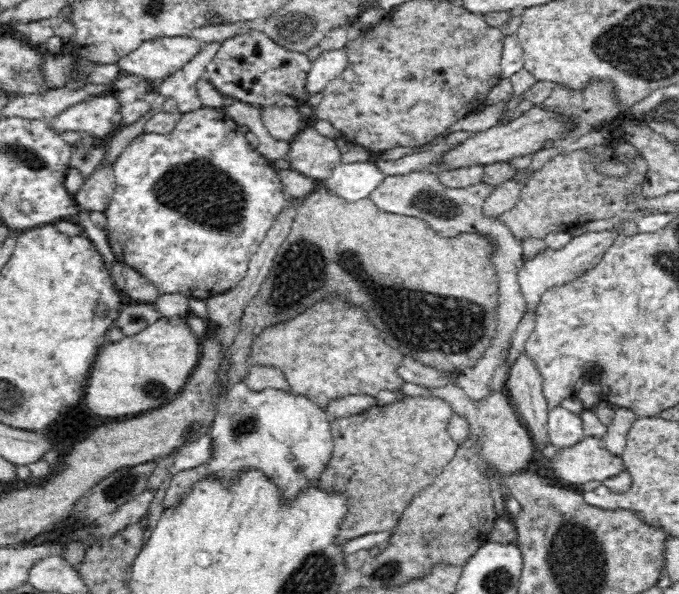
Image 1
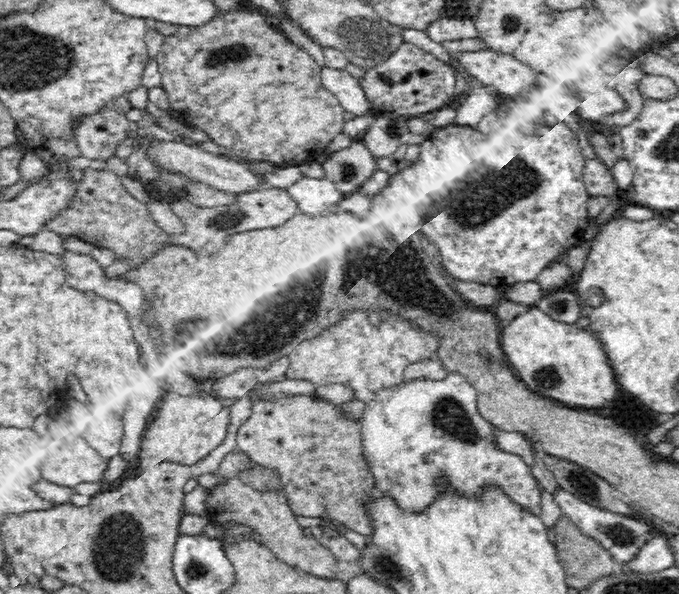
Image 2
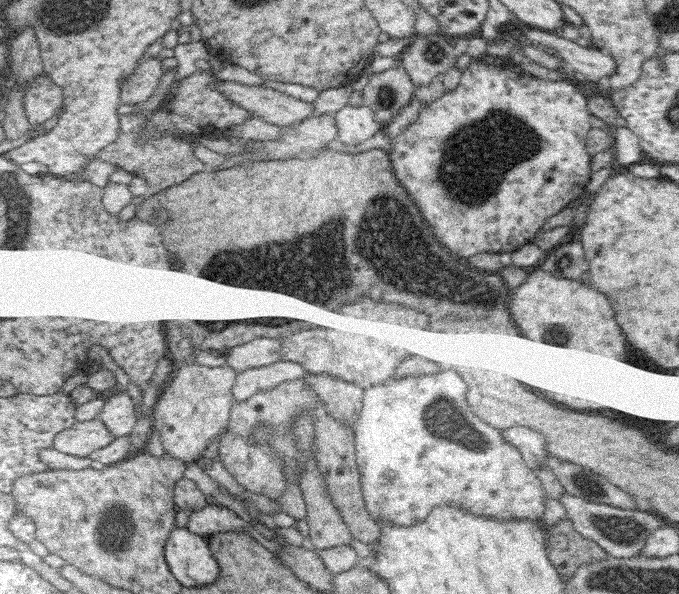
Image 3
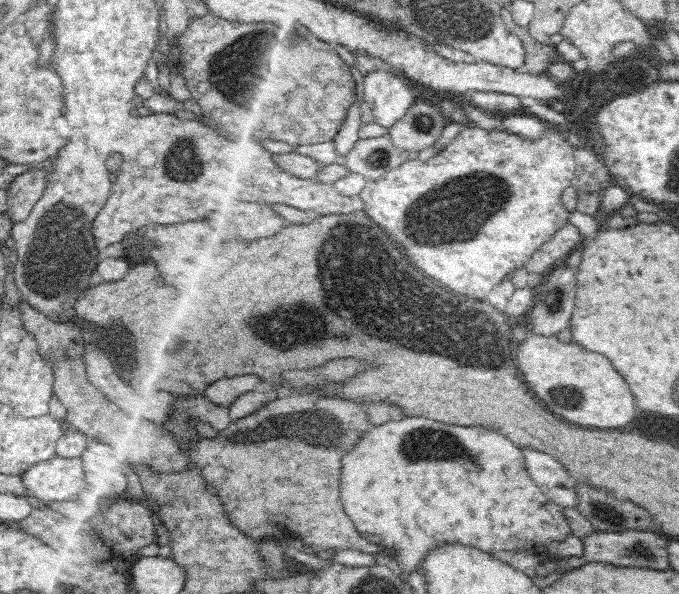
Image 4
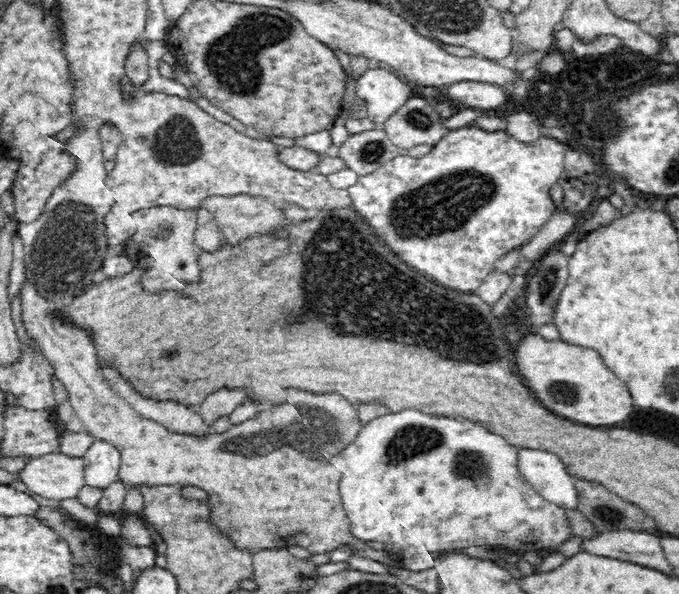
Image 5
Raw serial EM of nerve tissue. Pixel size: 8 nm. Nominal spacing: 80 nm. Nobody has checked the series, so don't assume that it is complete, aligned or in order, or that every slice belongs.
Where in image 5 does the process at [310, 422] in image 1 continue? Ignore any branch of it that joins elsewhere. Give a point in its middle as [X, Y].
[422, 483]

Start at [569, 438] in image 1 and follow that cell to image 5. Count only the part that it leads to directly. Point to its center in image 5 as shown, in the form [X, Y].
[102, 462]

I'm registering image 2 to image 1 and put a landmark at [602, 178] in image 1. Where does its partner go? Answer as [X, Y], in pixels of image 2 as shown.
[60, 191]

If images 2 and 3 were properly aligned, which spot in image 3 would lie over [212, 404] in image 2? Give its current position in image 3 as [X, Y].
[229, 372]

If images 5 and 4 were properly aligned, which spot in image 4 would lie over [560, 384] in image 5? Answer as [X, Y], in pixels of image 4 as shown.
[571, 390]

